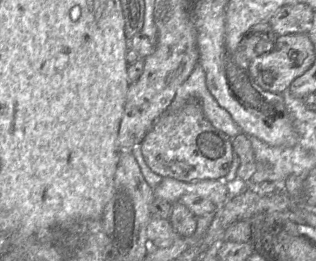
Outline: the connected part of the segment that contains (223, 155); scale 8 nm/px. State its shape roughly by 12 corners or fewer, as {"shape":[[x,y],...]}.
{"shape":[[198,99],[164,112],[140,143],[161,177],[223,180],[232,140]]}

